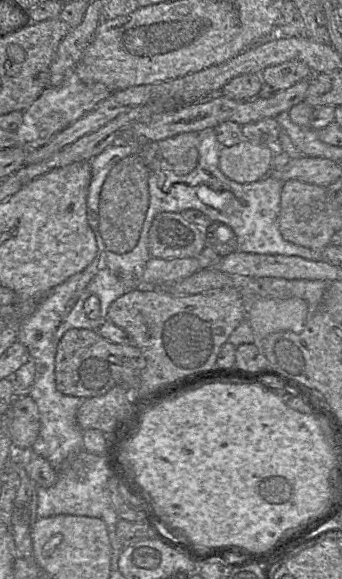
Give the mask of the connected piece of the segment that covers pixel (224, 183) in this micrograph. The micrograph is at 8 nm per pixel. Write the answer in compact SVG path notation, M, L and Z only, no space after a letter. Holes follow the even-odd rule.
M207 128L198 135L198 164L187 175L177 175L168 169L168 165L159 157L156 141L112 145L89 161L91 181L87 195L87 220L96 238L97 255L85 269L52 289L21 322L18 332L18 341L27 347L29 360L35 366L35 376L28 394L38 406L41 424L31 450L45 458L56 470L70 456L85 450L83 430L77 423L76 414L87 399L64 395L57 389L55 355L58 343L69 329L97 331L107 320L113 301L144 287L142 275L151 258L148 233L156 215L197 209L212 222L223 223L233 230L239 252L324 260L322 252L296 245L282 237L279 216L284 181L266 176L257 182L240 184L228 179L219 169L223 145L218 142L214 128ZM91 295L100 300L100 317L94 320L89 319L83 309L84 302Z

